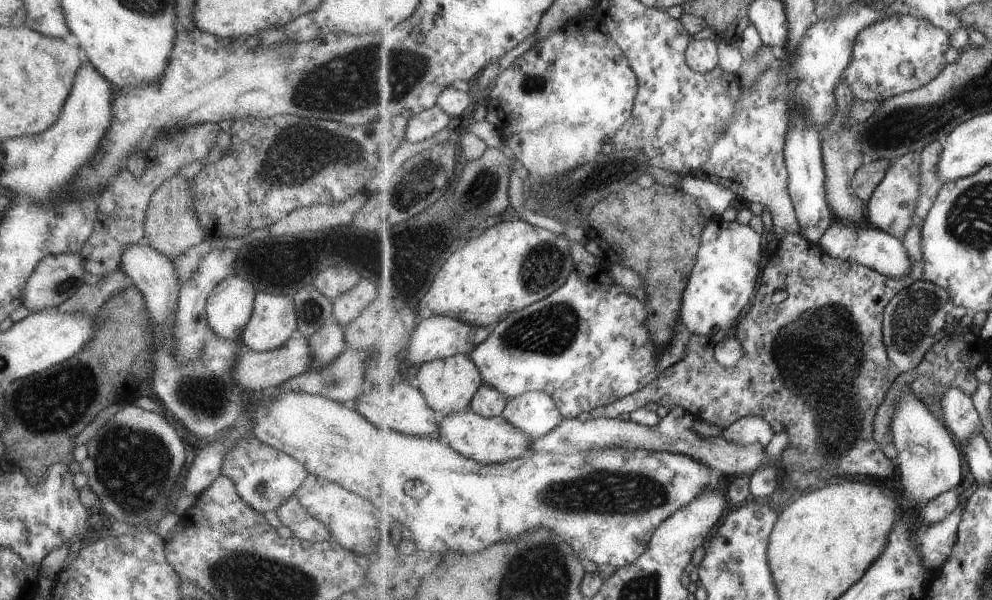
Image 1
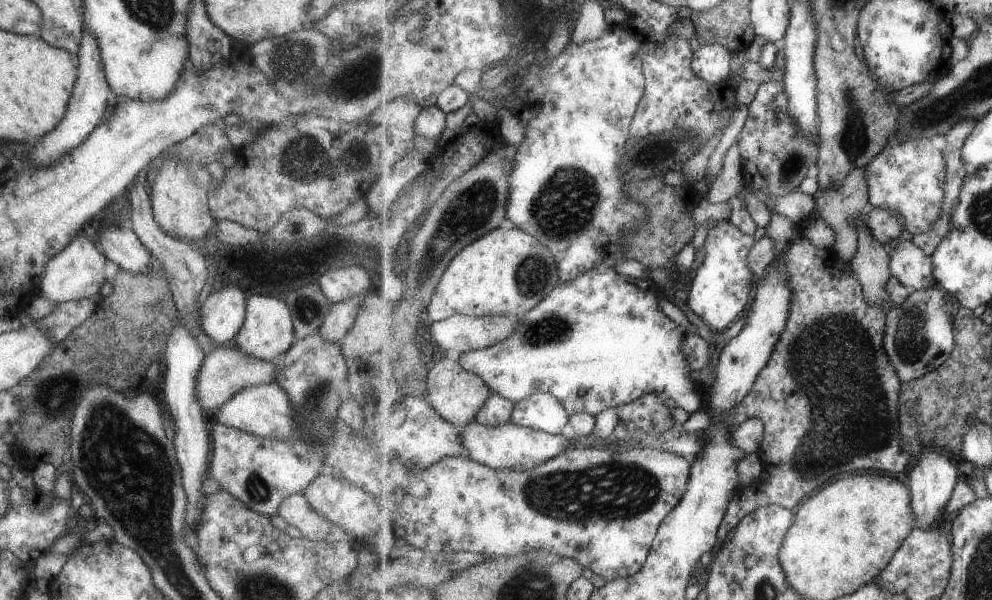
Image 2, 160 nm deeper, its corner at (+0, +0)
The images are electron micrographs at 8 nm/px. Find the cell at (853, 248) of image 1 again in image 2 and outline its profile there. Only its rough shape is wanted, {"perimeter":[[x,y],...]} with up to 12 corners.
{"perimeter":[[894,244],[890,267],[915,291],[937,286],[930,252]]}

